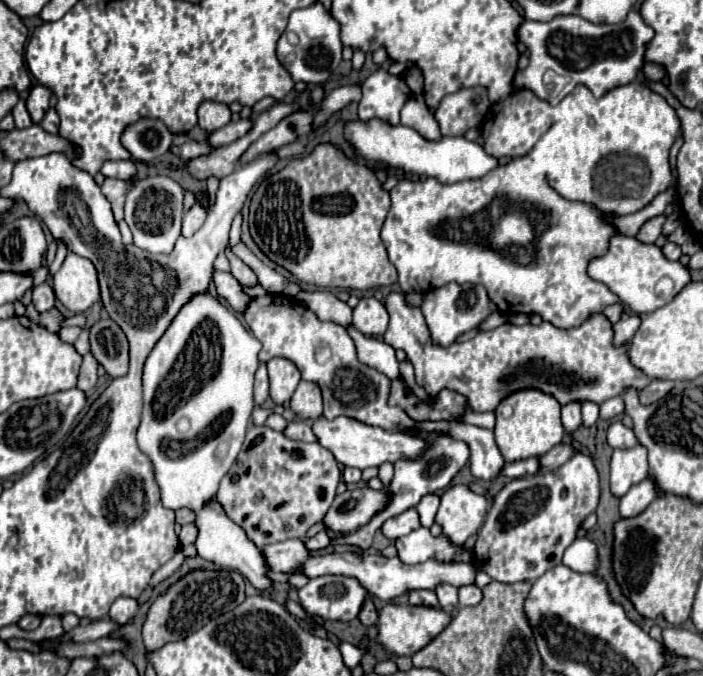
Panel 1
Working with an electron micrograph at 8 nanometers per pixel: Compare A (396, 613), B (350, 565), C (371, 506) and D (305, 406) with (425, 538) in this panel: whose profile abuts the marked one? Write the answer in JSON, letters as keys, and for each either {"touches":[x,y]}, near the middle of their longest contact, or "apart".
{"A":"apart","B":{"touches":[433,559]},"C":"apart","D":"apart"}

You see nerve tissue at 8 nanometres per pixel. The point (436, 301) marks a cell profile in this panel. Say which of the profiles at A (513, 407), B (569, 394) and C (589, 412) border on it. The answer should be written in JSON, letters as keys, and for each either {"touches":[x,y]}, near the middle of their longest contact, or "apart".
{"A":"apart","B":{"touches":[429,332]},"C":"apart"}

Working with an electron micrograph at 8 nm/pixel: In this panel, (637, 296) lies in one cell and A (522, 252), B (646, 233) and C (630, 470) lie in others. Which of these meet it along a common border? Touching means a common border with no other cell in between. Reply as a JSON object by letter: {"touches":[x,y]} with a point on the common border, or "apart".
{"A":{"touches":[597,280]},"B":{"touches":[642,242]},"C":"apart"}

